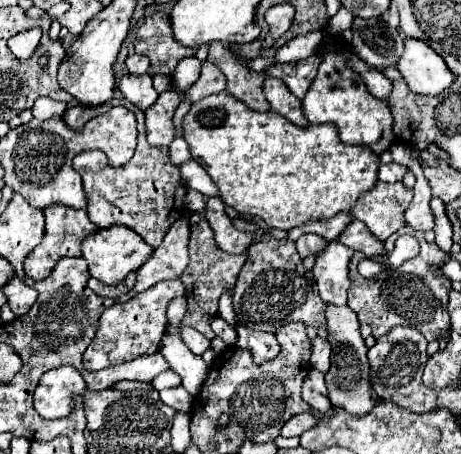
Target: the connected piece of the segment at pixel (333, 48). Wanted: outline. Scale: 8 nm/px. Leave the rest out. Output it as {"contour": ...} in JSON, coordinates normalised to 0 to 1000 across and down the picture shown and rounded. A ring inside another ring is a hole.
{"contour":[[[705,64],[701,99],[688,108],[696,126],[692,161],[670,192],[657,218],[657,249],[670,271],[722,271],[735,284],[740,311],[753,319],[796,319],[813,337],[831,337],[852,315],[852,253],[826,218],[809,214],[796,200],[787,170],[753,143],[753,126],[761,121],[761,99],[740,86],[740,77]]]}

